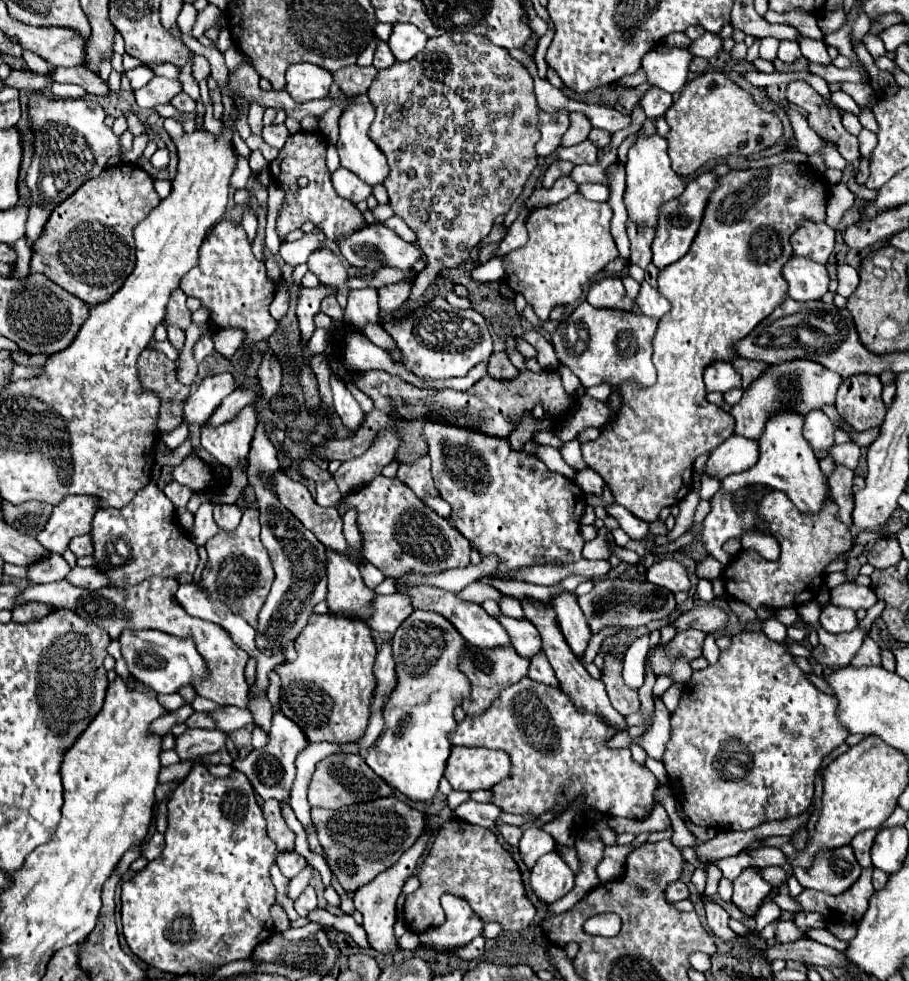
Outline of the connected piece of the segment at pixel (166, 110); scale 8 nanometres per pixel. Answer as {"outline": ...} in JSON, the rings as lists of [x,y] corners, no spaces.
{"outline":[[[167,104],[167,106],[159,106],[159,108],[155,108],[155,112],[163,118],[173,118],[173,120],[177,120],[179,124],[183,124],[185,120],[195,120],[195,118],[197,118],[197,112],[183,114],[183,112],[175,110],[171,104]]]}

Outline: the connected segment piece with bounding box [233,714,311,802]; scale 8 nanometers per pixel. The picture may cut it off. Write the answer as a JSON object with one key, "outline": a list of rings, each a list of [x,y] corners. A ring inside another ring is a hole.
{"outline":[[[275,714],[273,716],[273,722],[271,722],[271,730],[269,730],[269,738],[267,738],[267,744],[265,748],[259,748],[259,750],[253,750],[247,758],[237,758],[233,762],[233,768],[243,772],[249,782],[253,784],[255,792],[267,800],[267,798],[277,798],[279,802],[287,800],[289,798],[289,792],[291,792],[291,786],[295,782],[295,758],[299,756],[299,752],[303,752],[307,746],[309,746],[309,738],[305,736],[305,732],[295,724],[291,722],[285,714]]]}

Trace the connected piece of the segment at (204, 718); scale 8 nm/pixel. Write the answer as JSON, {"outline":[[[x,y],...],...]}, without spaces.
{"outline":[[[193,712],[193,714],[187,718],[187,726],[191,726],[191,728],[209,728],[209,730],[213,730],[217,724],[215,724],[215,720],[211,718],[209,712]]]}

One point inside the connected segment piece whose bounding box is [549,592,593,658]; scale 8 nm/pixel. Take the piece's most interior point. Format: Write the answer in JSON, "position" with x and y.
{"position":[574,627]}

